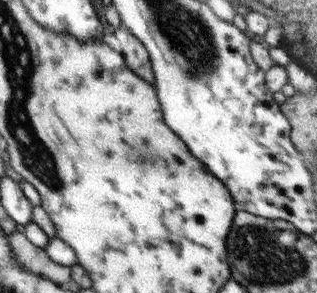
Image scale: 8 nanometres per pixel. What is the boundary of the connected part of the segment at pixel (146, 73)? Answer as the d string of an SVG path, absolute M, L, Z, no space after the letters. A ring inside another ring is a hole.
M123 26L118 27L116 30L114 29L114 36L120 42L121 53L125 58L128 69L138 75L140 79L146 81L146 83L153 85L153 69L151 68L151 60L146 47Z

